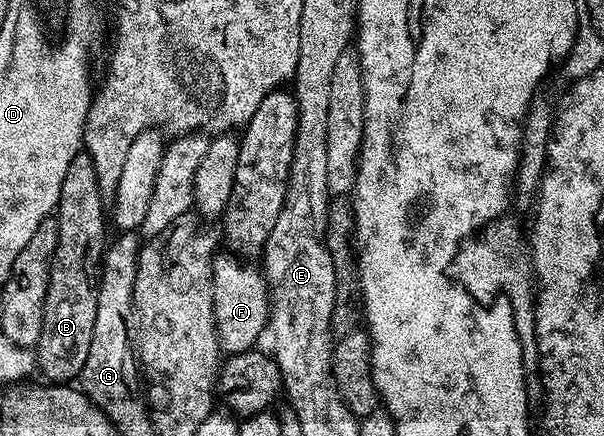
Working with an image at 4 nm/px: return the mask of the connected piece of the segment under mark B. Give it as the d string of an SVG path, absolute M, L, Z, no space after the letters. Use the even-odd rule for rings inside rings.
M79 152L72 160L72 164L68 164L68 172L64 175L64 184L60 184L60 200L58 201L58 209L56 217L58 219L58 239L56 240L56 252L50 261L50 275L48 276L48 292L44 296L44 328L40 332L40 340L36 347L36 366L47 383L50 384L70 384L75 380L81 379L82 369L84 368L84 360L88 360L88 348L92 348L92 328L96 328L96 300L98 299L98 275L102 265L102 255L108 245L108 237L106 238L106 222L108 226L108 214L104 211L104 203L100 196L100 184L96 184L96 164L92 164L89 154Z

